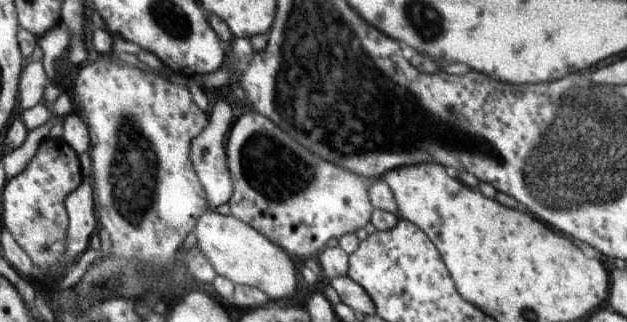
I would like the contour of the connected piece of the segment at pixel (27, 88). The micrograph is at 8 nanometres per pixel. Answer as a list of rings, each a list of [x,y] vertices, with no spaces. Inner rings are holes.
[[[26,61],[19,78],[19,106],[23,110],[31,110],[34,106],[44,102],[43,90],[50,84],[46,74],[46,62]]]

